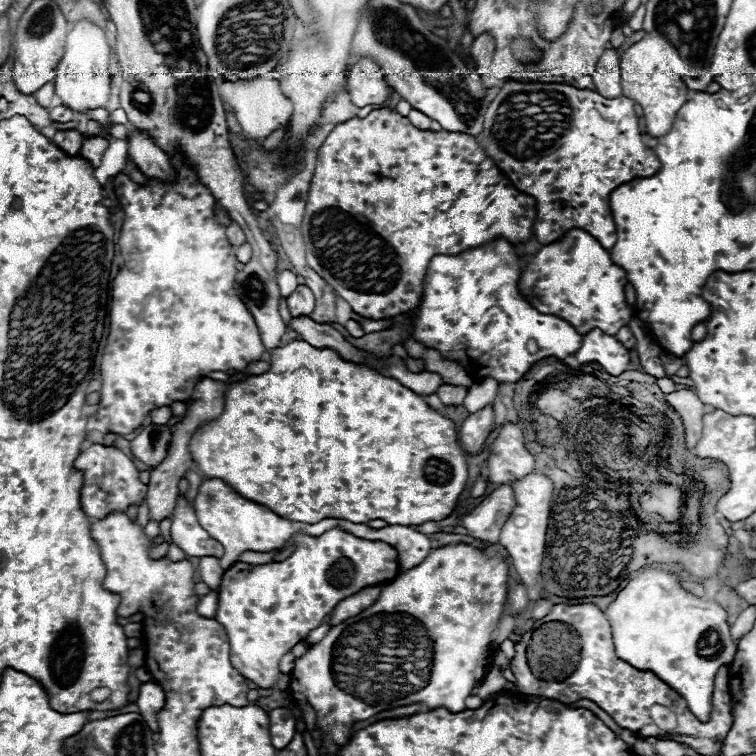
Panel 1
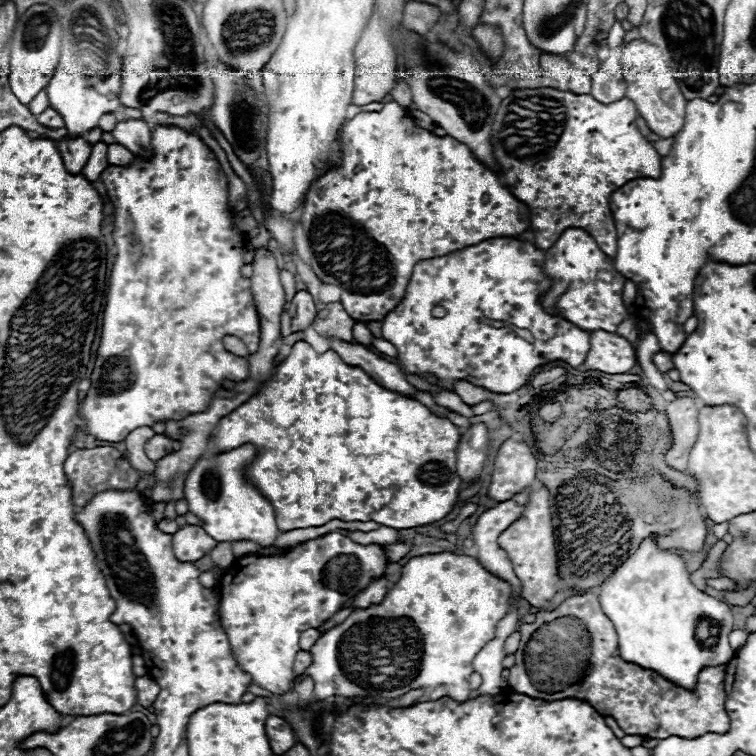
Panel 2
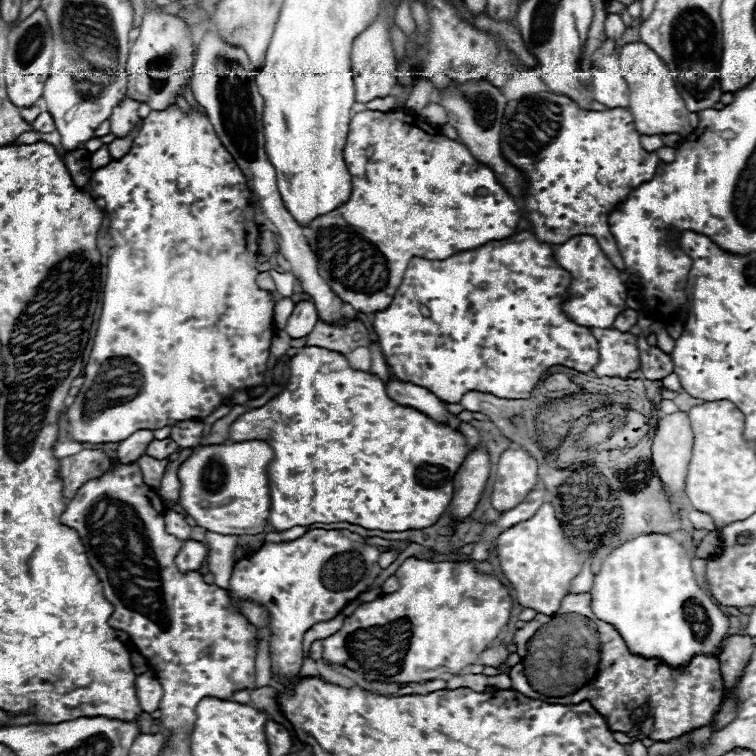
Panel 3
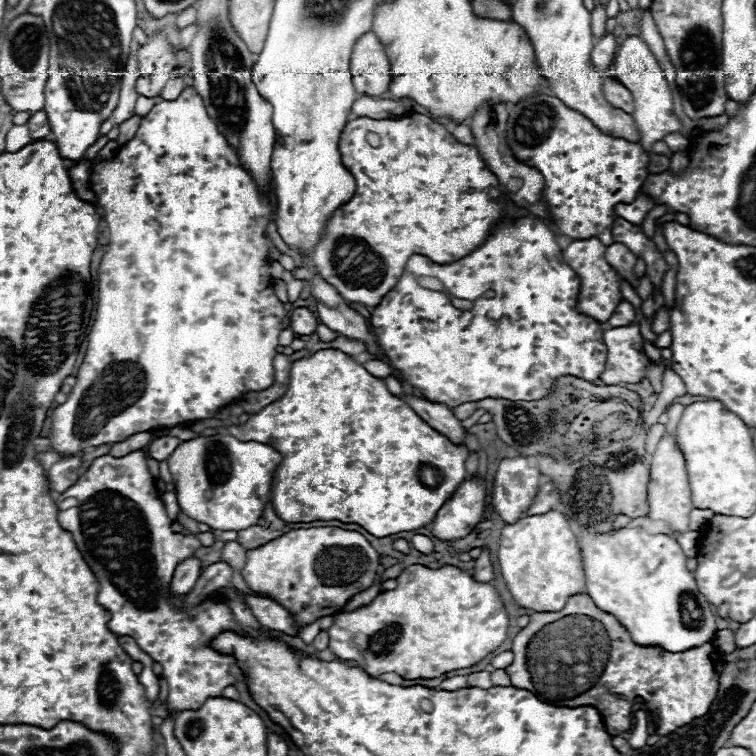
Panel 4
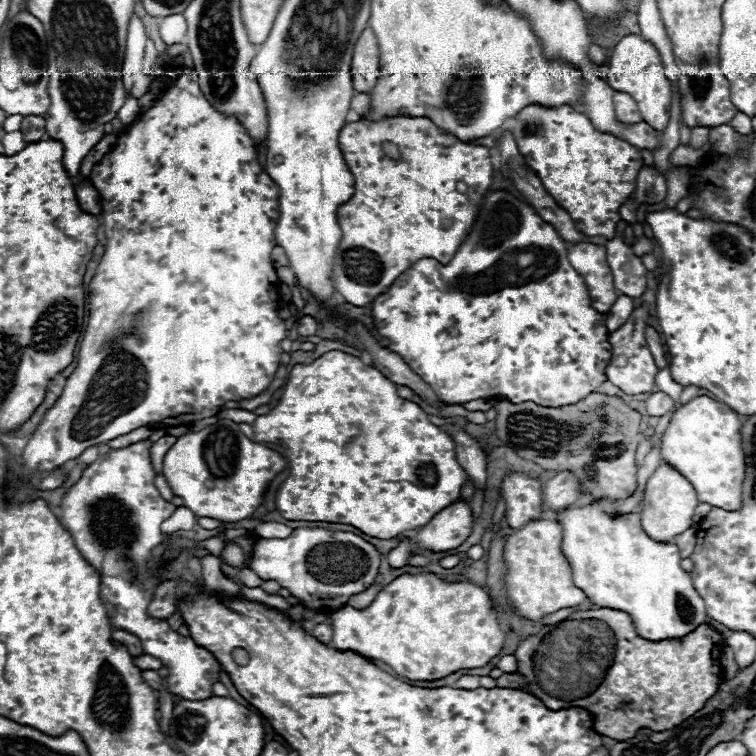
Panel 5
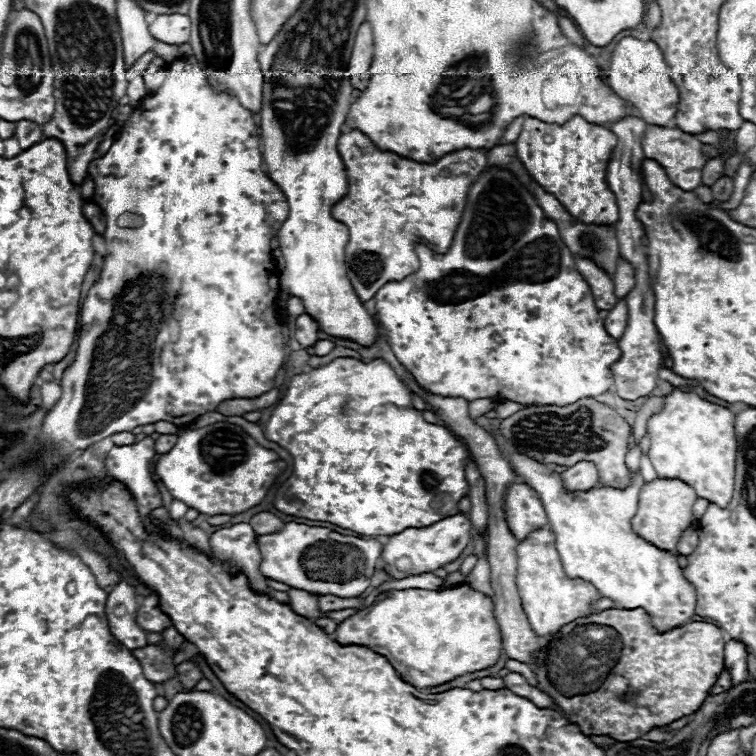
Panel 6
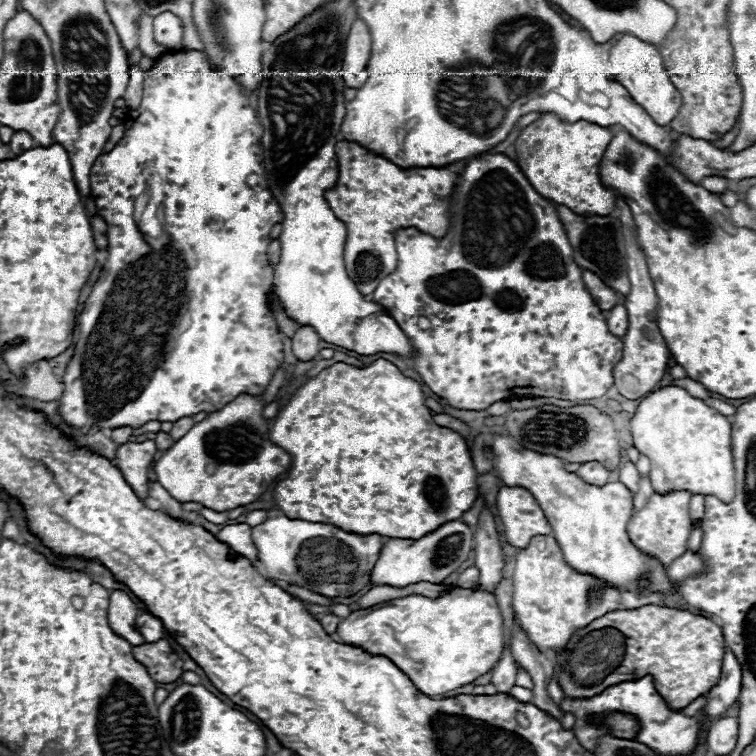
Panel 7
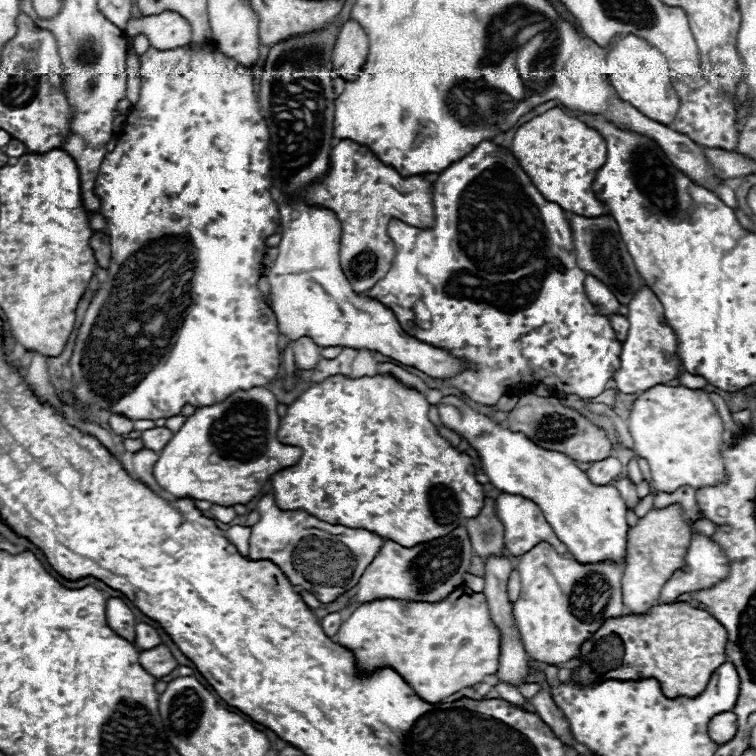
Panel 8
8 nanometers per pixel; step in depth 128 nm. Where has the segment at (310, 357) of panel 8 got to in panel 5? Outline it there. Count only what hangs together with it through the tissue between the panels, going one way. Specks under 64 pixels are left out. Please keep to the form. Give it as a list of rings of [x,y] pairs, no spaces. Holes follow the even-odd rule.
[[[302,316],[300,320],[298,320],[298,334],[300,336],[314,336],[316,334],[316,320],[312,318],[312,316]]]

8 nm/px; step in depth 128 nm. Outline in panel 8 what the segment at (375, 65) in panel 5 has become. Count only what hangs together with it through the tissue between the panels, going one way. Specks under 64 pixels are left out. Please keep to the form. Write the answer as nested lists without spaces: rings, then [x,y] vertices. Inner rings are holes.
[[[348,20],[340,28],[336,46],[332,50],[332,64],[336,74],[344,80],[354,80],[360,74],[366,56],[368,56],[368,36],[358,22]]]

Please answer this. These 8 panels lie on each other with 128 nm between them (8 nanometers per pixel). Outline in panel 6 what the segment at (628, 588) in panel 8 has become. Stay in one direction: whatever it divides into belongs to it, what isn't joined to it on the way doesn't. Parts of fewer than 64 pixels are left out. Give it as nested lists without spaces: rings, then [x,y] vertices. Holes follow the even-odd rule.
[[[656,478],[654,482],[642,486],[640,490],[640,500],[638,500],[638,512],[632,518],[632,530],[640,534],[646,542],[654,544],[660,550],[674,552],[680,536],[684,530],[692,524],[692,504],[696,502],[696,492],[692,486],[688,486],[682,480],[660,480]]]

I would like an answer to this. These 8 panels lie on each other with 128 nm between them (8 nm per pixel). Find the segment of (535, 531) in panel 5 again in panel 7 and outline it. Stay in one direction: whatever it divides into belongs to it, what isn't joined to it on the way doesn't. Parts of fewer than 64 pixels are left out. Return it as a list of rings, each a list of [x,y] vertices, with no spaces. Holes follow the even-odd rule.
[[[552,536],[532,538],[528,548],[520,550],[514,568],[514,596],[512,610],[518,626],[528,634],[530,642],[540,650],[562,652],[570,636],[578,628],[586,628],[592,620],[620,608],[620,594],[616,586],[608,586],[604,580],[592,574],[574,572]]]

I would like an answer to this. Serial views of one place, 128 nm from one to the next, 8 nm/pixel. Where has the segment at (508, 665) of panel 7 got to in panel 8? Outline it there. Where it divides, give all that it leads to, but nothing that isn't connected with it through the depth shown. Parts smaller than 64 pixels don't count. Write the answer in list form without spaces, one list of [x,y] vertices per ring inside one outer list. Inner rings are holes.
[[[514,570],[514,572],[510,574],[510,578],[508,578],[508,598],[510,598],[512,602],[516,602],[516,600],[518,600],[518,596],[520,596],[520,590],[522,590],[520,574]],[[496,684],[494,686],[496,690],[498,690],[498,694],[500,694],[500,698],[502,700],[506,700],[506,702],[510,702],[510,704],[516,704],[516,706],[526,706],[526,698],[516,690],[516,688],[512,688],[512,686],[508,686],[508,684]]]

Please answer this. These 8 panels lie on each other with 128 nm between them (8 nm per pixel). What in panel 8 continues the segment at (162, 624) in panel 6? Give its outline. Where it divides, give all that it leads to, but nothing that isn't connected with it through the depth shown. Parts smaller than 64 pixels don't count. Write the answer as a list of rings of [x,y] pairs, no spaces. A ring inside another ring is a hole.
[[[140,622],[140,624],[136,624],[136,640],[134,640],[134,644],[140,646],[142,650],[150,650],[152,646],[162,644],[162,640],[160,640],[156,628]]]

